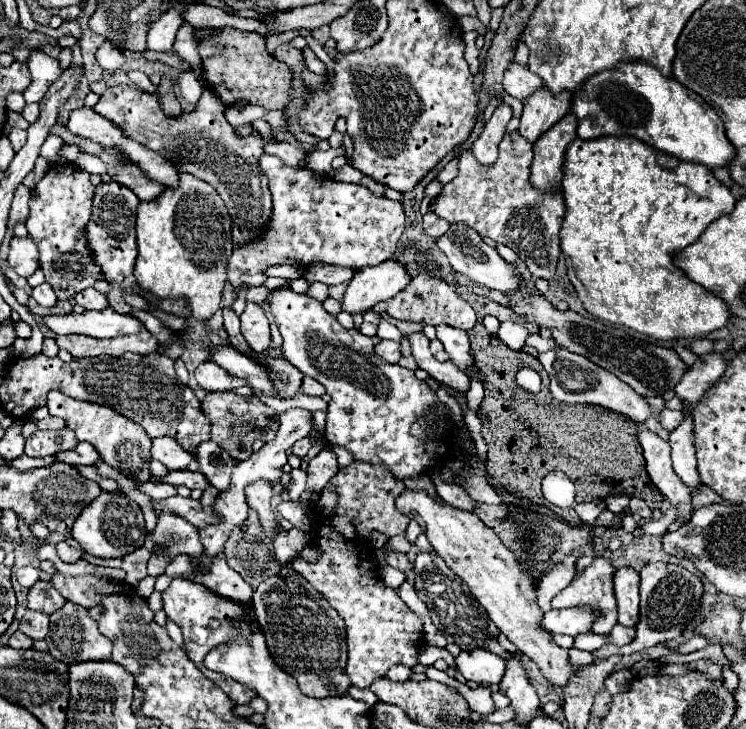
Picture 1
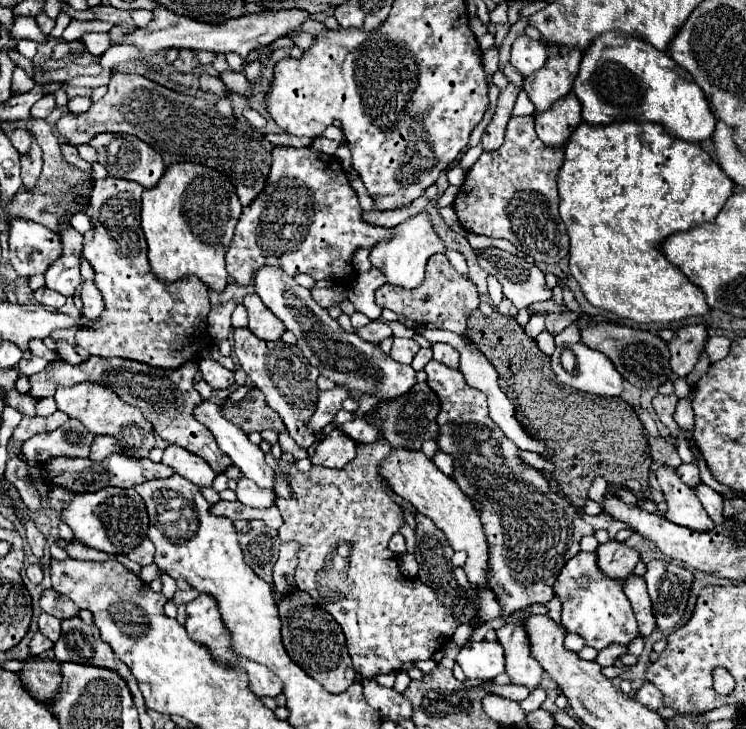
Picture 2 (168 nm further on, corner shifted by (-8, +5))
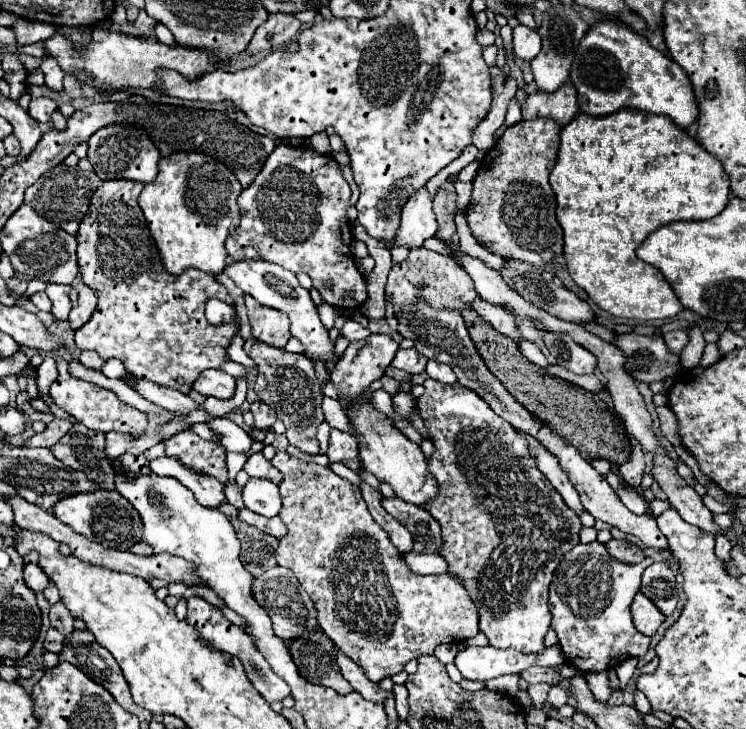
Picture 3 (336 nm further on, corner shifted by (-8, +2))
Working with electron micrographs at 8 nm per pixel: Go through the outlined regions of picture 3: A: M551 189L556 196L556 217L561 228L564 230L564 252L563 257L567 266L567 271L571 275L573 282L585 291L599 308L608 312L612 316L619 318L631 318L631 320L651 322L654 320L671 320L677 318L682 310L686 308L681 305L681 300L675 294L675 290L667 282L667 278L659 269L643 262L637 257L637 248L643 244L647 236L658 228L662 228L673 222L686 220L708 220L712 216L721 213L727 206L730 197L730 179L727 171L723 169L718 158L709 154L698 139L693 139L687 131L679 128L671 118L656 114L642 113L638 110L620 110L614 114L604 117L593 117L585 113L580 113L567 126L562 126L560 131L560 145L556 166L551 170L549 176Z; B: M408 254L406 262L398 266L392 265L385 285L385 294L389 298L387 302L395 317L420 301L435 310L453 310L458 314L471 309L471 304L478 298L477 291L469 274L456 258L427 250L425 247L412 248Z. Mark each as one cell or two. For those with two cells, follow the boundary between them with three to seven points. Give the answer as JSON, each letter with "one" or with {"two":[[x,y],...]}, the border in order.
{"A":"one","B":"one"}

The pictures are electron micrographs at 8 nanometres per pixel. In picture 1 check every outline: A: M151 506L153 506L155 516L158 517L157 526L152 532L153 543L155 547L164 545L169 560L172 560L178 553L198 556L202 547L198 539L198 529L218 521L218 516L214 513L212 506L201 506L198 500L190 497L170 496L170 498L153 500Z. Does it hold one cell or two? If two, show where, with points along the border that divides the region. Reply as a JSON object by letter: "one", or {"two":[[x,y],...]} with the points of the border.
{"A":{"two":[[158,517],[161,514],[172,514],[184,519],[197,529]]}}

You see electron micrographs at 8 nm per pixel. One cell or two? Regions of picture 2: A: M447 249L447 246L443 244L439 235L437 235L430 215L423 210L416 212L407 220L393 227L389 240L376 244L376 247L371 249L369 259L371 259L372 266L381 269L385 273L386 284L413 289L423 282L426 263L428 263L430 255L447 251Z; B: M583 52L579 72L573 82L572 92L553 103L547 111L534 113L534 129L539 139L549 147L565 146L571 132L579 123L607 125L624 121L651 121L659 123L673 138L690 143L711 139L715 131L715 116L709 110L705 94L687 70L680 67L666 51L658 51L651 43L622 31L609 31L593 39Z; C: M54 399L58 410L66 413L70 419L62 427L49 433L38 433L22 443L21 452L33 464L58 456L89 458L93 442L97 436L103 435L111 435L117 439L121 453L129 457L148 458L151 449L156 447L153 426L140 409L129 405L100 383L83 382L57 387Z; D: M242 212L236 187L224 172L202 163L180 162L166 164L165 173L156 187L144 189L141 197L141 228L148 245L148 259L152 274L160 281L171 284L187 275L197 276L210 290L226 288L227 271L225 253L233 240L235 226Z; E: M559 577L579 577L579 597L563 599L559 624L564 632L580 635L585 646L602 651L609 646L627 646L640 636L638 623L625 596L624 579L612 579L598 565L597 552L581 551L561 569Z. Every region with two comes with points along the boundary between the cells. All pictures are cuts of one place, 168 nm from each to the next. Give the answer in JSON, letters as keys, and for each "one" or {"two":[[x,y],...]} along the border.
{"A":"one","B":{"two":[[572,91],[580,103],[582,121]]},"C":{"two":[[70,419],[76,418],[86,428],[98,435]]},"D":"one","E":"one"}

